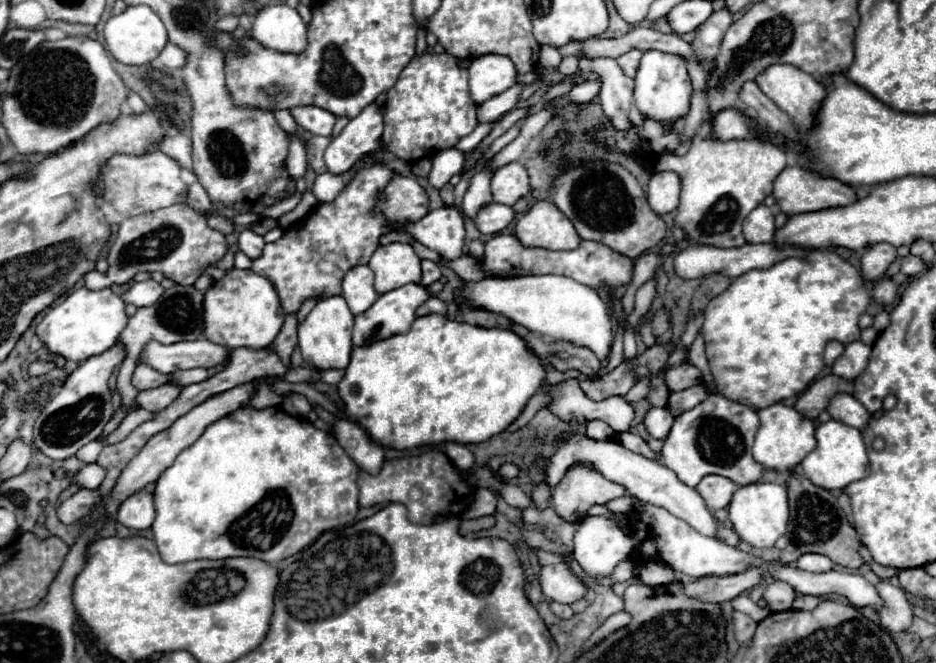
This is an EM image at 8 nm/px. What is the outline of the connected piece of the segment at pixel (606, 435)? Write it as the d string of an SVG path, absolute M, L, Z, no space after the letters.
M589 421L587 423L587 437L597 439L597 441L607 441L613 439L617 433L605 423L605 421Z

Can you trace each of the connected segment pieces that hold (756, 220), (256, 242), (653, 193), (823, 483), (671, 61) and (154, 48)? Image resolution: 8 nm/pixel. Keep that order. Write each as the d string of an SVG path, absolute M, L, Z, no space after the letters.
M765 205L755 207L743 221L743 237L747 243L771 243L775 237L773 211Z
M251 229L241 231L241 235L239 235L239 249L241 249L247 257L251 257L251 259L259 257L259 253L263 251L263 245L265 245L263 237L257 235L255 231L251 231Z
M663 171L651 175L647 199L657 215L675 211L679 205L679 193L681 193L681 179L677 173Z
M831 419L831 421L821 423L817 427L815 437L817 437L817 449L811 451L801 461L803 473L813 485L819 485L823 489L835 491L835 489L845 489L849 483L867 477L869 459L867 459L867 451L865 451L865 443L863 443L861 431L857 431L855 427L843 425L841 421Z
M645 51L637 77L635 77L635 105L643 119L655 119L665 129L675 129L677 121L685 119L691 109L691 79L687 73L687 61L681 55L663 51Z
M137 5L137 7L127 7L125 13L121 15L113 15L107 23L105 23L105 43L111 51L111 55L125 63L125 65L147 65L151 63L161 51L163 47L169 43L167 37L167 29L163 25L163 21L147 7L147 5Z

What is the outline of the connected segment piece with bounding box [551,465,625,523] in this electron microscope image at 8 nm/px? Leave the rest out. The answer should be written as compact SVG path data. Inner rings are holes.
M573 465L565 477L553 487L553 509L555 513L575 523L577 519L585 517L585 511L599 503L605 505L611 499L623 497L625 487L613 481L607 481L597 469L587 465Z

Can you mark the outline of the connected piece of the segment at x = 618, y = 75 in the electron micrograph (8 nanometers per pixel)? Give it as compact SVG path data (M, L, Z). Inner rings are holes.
M579 59L579 71L597 73L603 81L603 89L599 95L605 117L611 127L617 131L627 131L633 127L629 111L633 105L633 79L627 77L615 59Z

